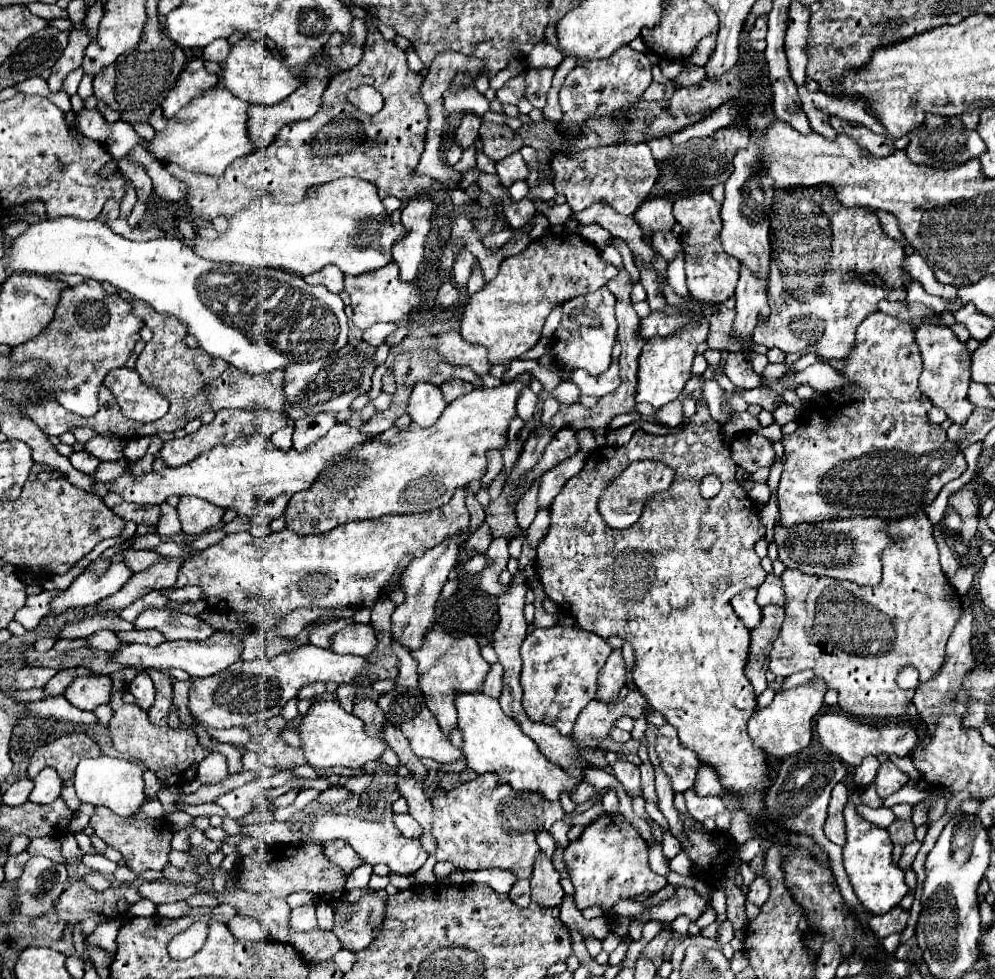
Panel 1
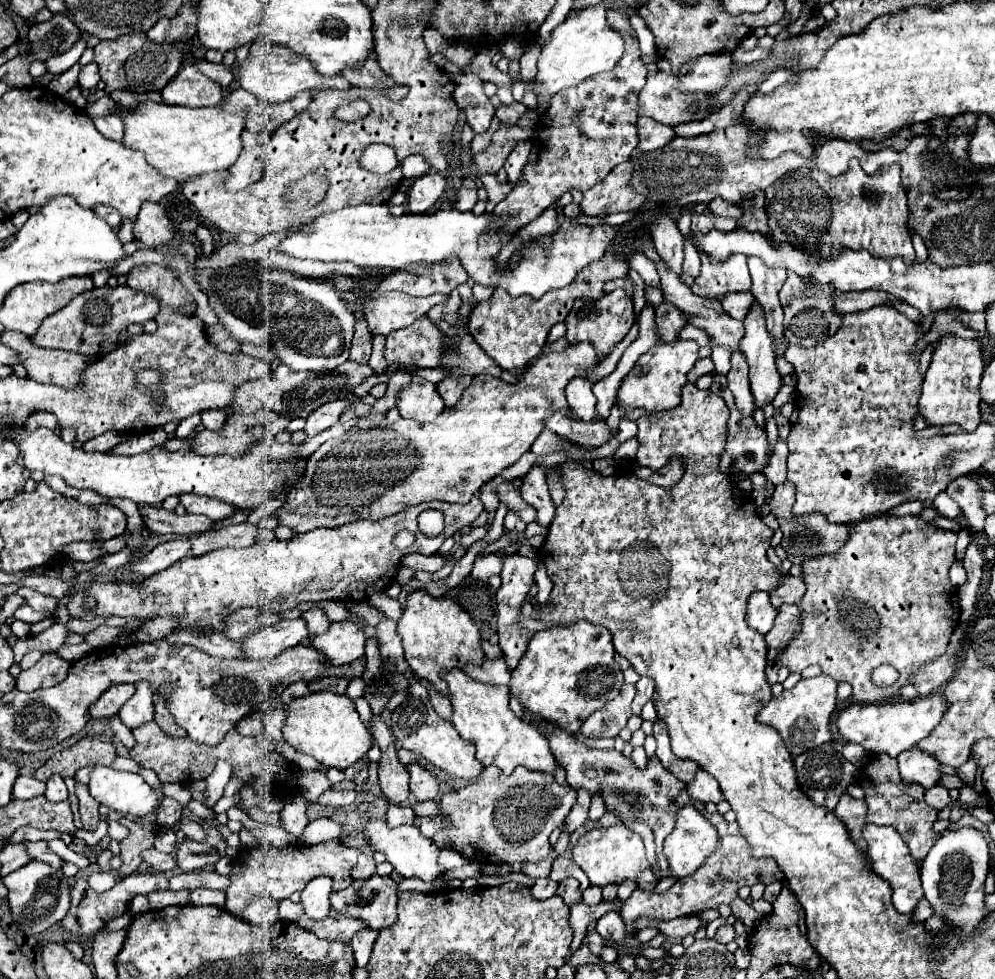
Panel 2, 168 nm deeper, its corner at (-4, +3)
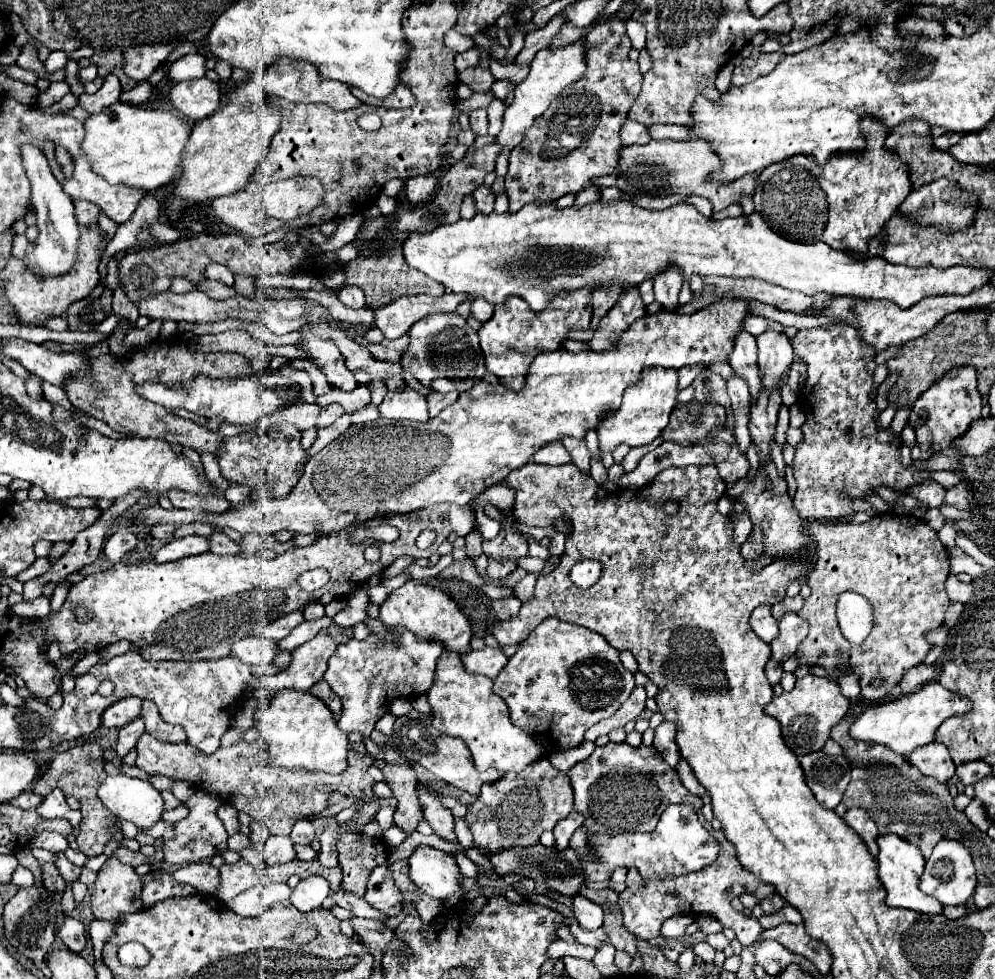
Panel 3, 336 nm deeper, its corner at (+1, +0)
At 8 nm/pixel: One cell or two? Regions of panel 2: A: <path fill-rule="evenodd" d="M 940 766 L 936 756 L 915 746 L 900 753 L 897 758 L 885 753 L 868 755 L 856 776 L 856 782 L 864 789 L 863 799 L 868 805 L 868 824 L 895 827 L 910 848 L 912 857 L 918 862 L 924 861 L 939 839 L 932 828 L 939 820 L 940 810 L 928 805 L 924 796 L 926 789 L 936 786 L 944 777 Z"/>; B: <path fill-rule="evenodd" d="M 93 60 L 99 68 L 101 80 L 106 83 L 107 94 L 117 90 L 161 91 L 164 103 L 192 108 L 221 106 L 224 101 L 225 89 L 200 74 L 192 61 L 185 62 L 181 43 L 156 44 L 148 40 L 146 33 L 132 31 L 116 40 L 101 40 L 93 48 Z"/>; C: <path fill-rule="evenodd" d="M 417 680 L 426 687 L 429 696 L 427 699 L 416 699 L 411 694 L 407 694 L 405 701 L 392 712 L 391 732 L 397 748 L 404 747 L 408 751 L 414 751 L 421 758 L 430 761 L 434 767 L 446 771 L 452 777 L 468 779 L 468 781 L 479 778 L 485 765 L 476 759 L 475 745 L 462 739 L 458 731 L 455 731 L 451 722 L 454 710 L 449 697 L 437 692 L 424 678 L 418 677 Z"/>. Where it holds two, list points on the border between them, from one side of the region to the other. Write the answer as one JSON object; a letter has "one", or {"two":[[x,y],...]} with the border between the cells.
{"A":{"two":[[897,758],[899,774],[910,782],[917,782],[925,789]]},"B":{"two":[[184,61],[173,76],[161,90]]},"C":{"two":[[428,698],[431,706],[443,718],[450,721]]}}

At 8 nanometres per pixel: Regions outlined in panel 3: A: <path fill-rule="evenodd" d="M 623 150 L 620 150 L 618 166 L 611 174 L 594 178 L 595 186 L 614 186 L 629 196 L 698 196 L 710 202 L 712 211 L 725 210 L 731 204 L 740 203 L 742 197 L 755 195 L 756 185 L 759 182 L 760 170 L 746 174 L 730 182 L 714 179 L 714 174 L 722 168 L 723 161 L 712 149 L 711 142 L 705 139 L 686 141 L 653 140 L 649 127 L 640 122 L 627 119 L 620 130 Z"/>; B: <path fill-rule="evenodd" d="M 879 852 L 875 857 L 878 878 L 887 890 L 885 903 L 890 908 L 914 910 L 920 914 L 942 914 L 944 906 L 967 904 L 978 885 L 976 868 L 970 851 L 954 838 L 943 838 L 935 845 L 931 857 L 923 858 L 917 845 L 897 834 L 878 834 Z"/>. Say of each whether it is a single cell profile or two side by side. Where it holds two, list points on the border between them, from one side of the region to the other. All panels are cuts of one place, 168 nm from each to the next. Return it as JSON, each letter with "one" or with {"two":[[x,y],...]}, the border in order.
{"A":{"two":[[652,139],[643,144],[624,146]]},"B":{"two":[[926,859],[923,871],[918,878],[917,886],[924,893],[933,896],[944,905]]}}

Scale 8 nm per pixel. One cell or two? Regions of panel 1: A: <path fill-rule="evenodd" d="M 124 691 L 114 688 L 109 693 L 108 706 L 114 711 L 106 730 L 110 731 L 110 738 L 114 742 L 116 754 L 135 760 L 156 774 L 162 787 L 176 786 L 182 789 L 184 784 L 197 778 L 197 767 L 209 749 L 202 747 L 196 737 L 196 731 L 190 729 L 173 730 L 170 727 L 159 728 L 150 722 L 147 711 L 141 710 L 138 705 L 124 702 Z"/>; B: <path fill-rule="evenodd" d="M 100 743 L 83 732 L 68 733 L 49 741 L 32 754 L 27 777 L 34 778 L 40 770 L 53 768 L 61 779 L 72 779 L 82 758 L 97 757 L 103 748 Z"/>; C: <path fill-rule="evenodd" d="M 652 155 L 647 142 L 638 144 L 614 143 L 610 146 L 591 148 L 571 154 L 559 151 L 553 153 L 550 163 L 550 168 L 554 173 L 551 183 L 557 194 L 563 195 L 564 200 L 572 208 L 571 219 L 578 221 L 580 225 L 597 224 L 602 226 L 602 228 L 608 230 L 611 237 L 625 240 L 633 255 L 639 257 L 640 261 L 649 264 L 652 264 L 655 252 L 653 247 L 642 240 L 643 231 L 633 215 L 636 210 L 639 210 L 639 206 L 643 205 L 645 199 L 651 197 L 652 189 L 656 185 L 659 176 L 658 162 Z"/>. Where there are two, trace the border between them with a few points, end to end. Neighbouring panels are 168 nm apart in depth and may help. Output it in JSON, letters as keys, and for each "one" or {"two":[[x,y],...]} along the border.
{"A":"one","B":"one","C":{"two":[[572,211],[581,210],[594,201],[603,200],[620,213],[632,215]]}}

